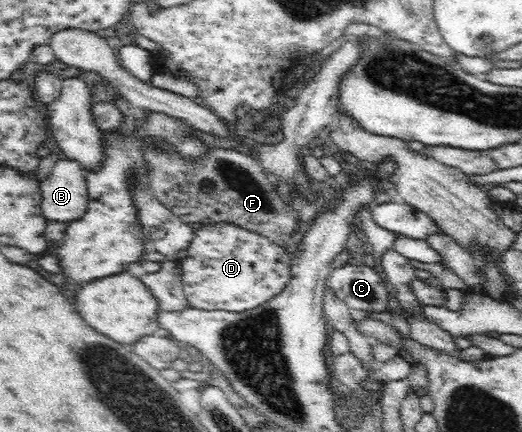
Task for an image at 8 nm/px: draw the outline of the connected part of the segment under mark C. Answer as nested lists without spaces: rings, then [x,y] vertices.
[[[345,263],[341,267],[335,267],[331,269],[331,275],[326,281],[326,287],[328,290],[335,292],[340,300],[345,302],[345,305],[349,307],[355,314],[364,313],[385,313],[389,309],[389,294],[381,276],[374,268],[369,266],[351,266],[351,264]]]

